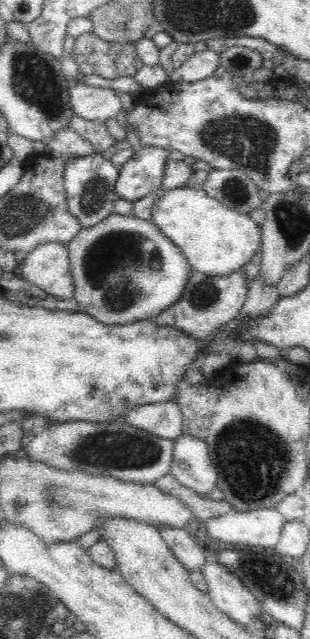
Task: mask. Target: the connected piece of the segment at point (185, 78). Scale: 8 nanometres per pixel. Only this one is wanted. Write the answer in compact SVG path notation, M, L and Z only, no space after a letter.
M211 50L196 51L183 65L168 74L168 84L183 86L211 78L221 64L221 52Z

